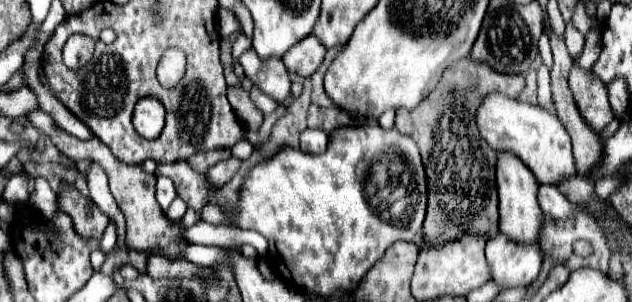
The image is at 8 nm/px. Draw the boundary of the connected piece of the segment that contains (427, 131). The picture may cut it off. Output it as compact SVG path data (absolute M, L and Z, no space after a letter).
M465 57L445 71L441 83L413 111L395 111L395 127L417 141L427 171L429 207L423 223L423 249L439 247L465 233L485 231L489 237L497 235L497 155L475 125L475 111L489 93L503 93L517 99L523 89L525 79L521 75L501 75L487 63L473 63L473 59Z

